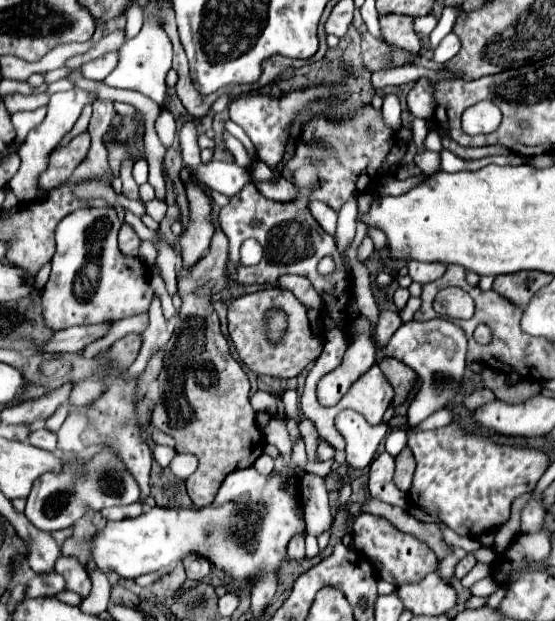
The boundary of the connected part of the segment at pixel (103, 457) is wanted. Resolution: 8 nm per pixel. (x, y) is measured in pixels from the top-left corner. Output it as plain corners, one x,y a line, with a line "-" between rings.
101,447
87,463
85,473
75,475
75,471
65,465
59,473
43,473
31,489
31,495
27,497
25,515
29,521
41,529
41,531
57,531
71,527
77,519
85,515
87,509
105,509
113,505
129,505
139,501
141,489
133,475
127,471
125,463
115,455
111,447

